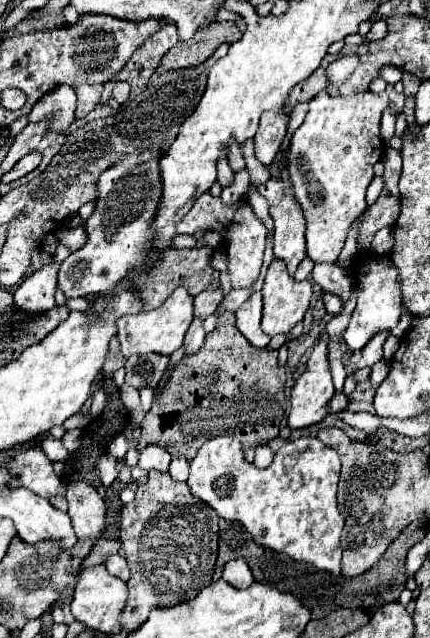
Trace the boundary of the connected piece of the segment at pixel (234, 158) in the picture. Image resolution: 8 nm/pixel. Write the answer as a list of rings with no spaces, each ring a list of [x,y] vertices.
[[[232,140],[229,145],[229,153],[227,153],[227,159],[229,159],[229,165],[233,171],[241,171],[245,167],[245,161],[239,153],[239,147],[237,147],[237,141]]]

